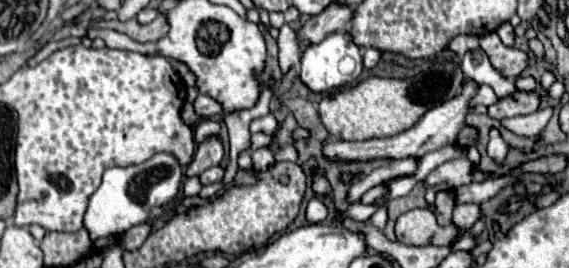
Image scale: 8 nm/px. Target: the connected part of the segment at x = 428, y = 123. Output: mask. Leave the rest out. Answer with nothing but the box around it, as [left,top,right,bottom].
[322,81,478,163]

